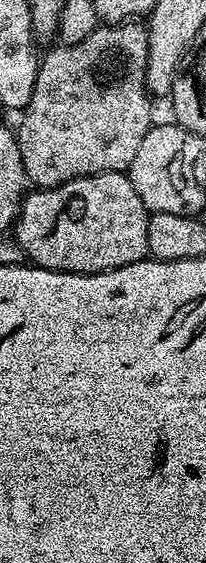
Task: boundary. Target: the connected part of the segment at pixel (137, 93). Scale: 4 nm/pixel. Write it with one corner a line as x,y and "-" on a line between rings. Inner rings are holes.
139,21
100,25
85,37
85,41
77,41
77,45
68,47
55,45
47,56
42,56
33,97
29,97
21,112
23,120
17,126
21,161
28,184
46,189
84,179
87,175
126,172
133,157
137,157
137,149
141,149
141,141
145,141
145,133
153,126
153,103
146,81
147,28

